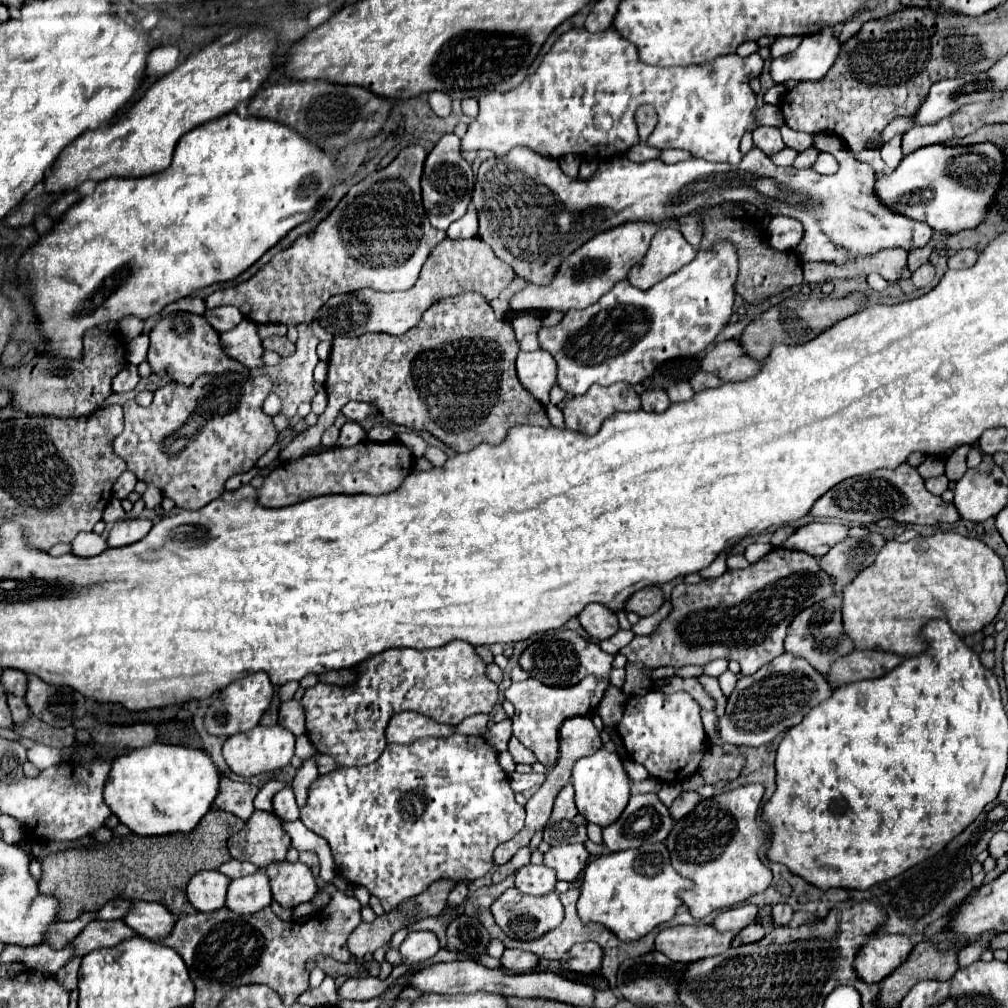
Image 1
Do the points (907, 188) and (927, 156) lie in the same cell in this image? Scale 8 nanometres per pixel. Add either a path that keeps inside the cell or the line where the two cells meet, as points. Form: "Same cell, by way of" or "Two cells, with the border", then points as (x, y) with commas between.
Same cell, by way of (908, 170)

